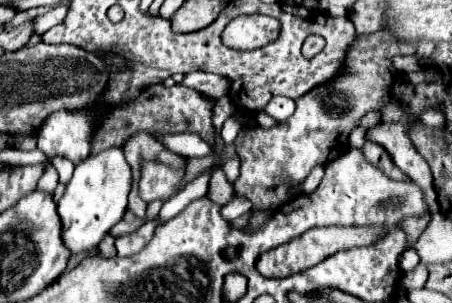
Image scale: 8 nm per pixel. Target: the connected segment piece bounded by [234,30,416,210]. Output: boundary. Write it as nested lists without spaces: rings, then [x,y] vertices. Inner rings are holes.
[[[390,30],[358,36],[346,54],[346,70],[336,80],[296,100],[296,112],[288,120],[276,122],[272,128],[242,128],[234,142],[240,156],[240,176],[234,182],[236,194],[250,198],[254,208],[276,210],[288,202],[292,198],[288,186],[302,182],[316,164],[340,158],[348,150],[348,134],[358,126],[358,120],[390,100],[388,84],[396,76],[390,58],[415,52],[412,42],[396,38]]]

